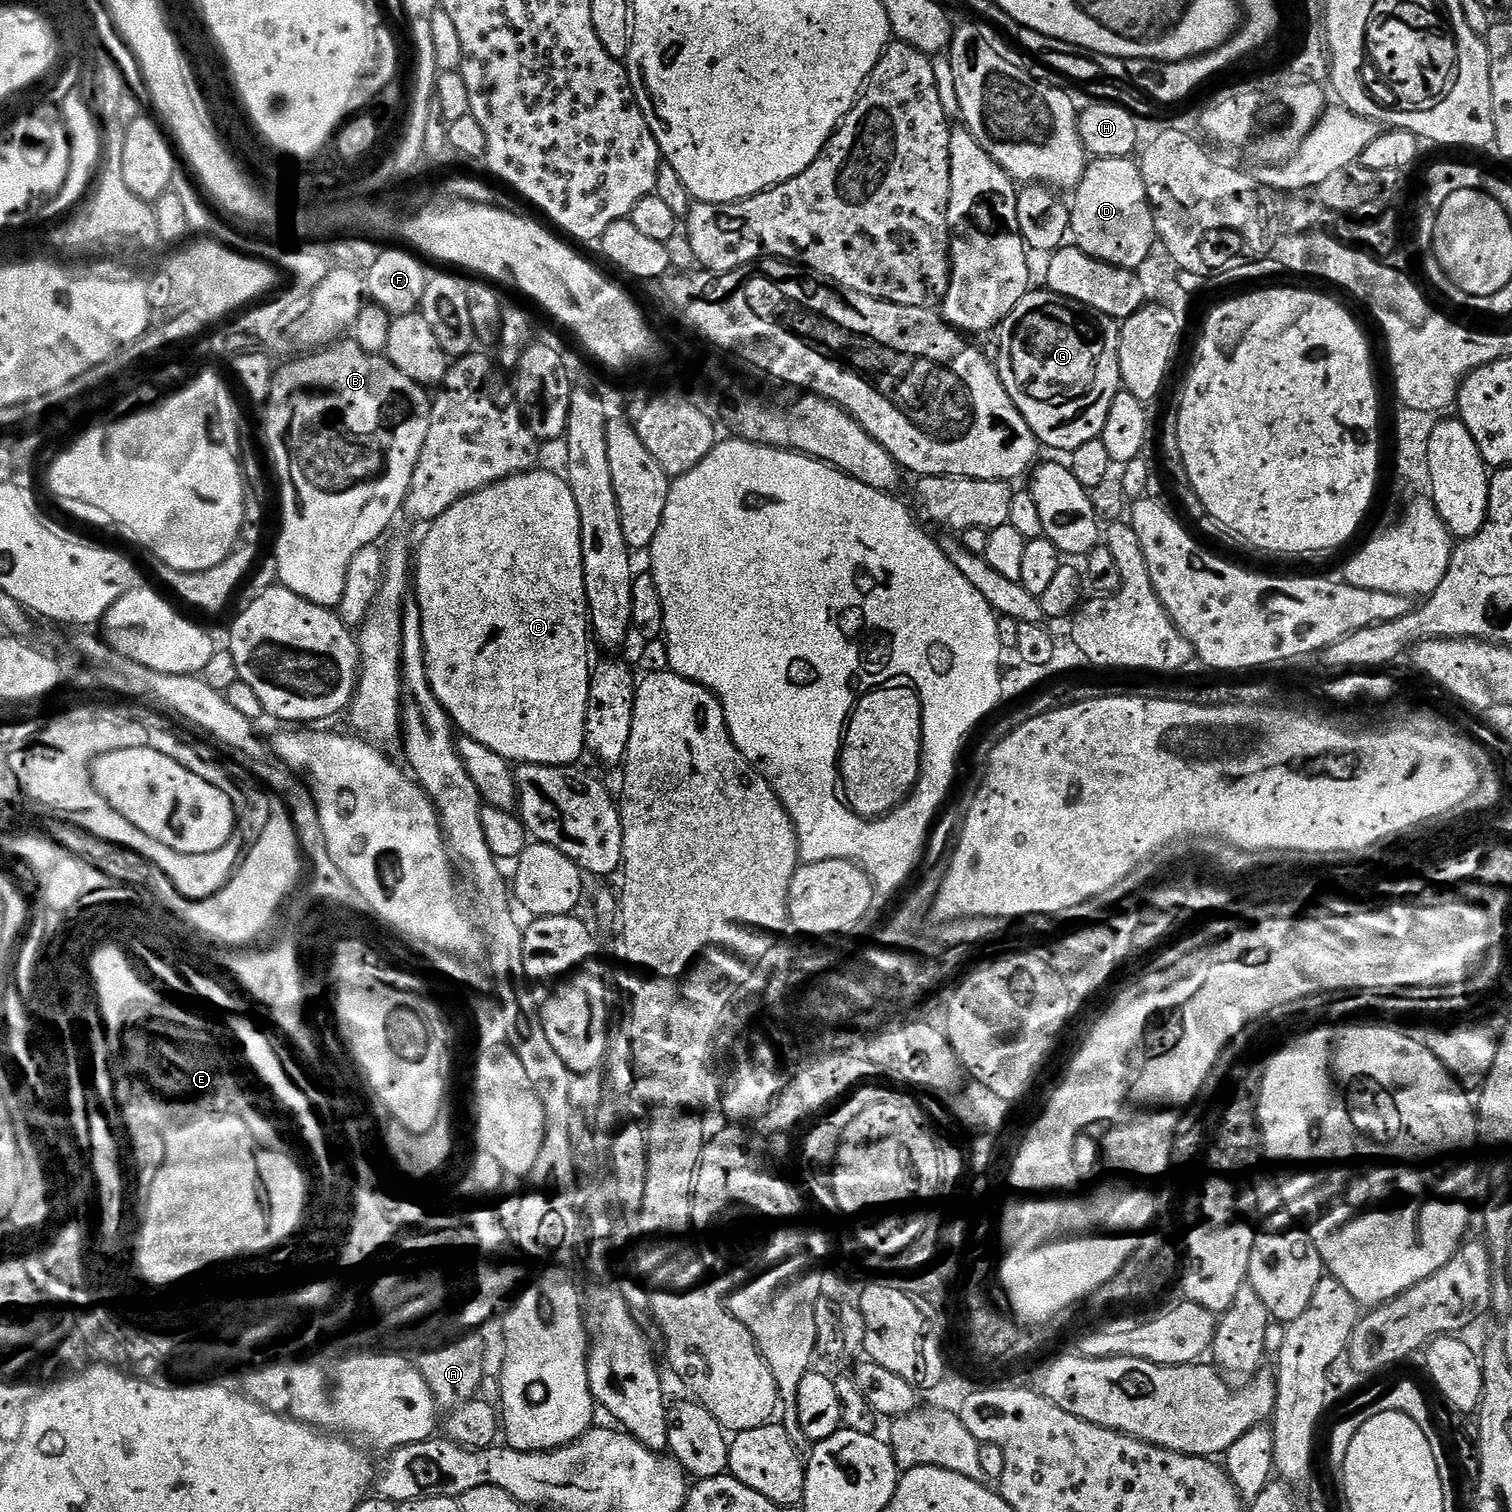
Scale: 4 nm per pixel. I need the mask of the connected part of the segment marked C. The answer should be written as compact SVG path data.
M520 472L516 476L511 476L505 480L500 480L496 484L486 486L474 494L462 497L446 514L442 514L438 519L431 521L427 525L428 533L424 536L424 541L420 544L420 552L414 556L414 599L420 603L420 613L422 614L422 638L424 639L424 664L428 667L428 681L432 687L432 693L438 698L438 702L448 712L453 725L469 740L482 742L494 754L506 758L513 765L521 764L545 764L546 766L569 766L575 765L580 755L585 755L586 745L584 742L584 727L586 726L586 706L588 705L588 695L590 694L590 678L592 668L588 664L588 640L590 644L590 617L588 614L588 599L586 598L586 586L584 585L584 571L582 570L582 534L580 533L580 523L578 522L578 505L574 503L574 494L570 490L567 479L563 475L555 476L552 472Z

